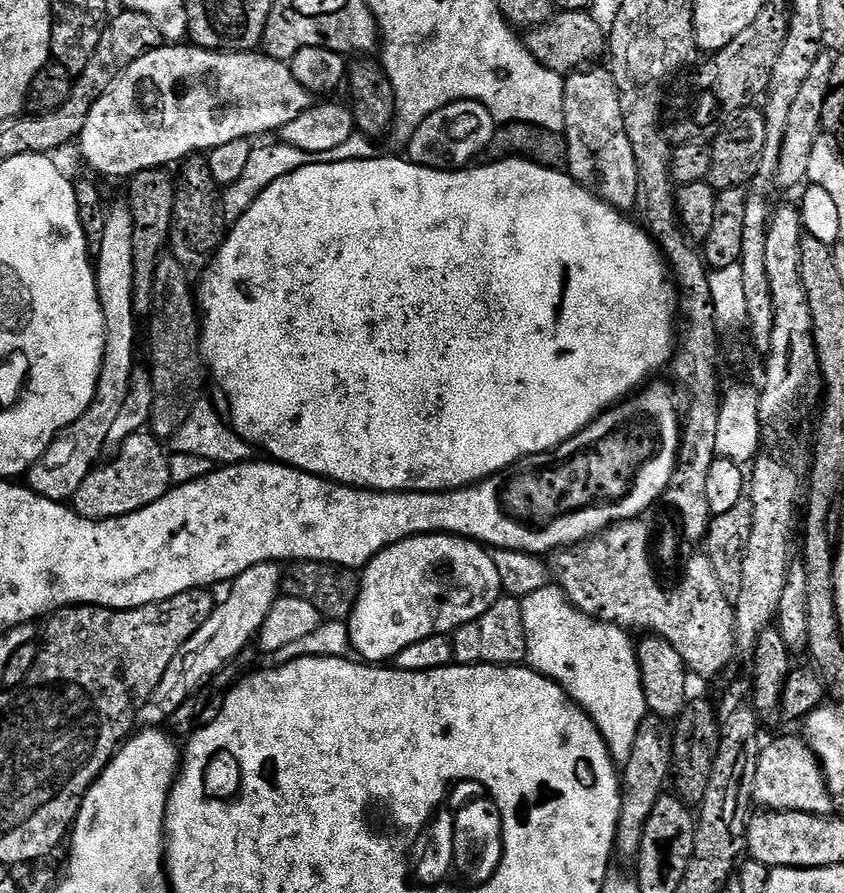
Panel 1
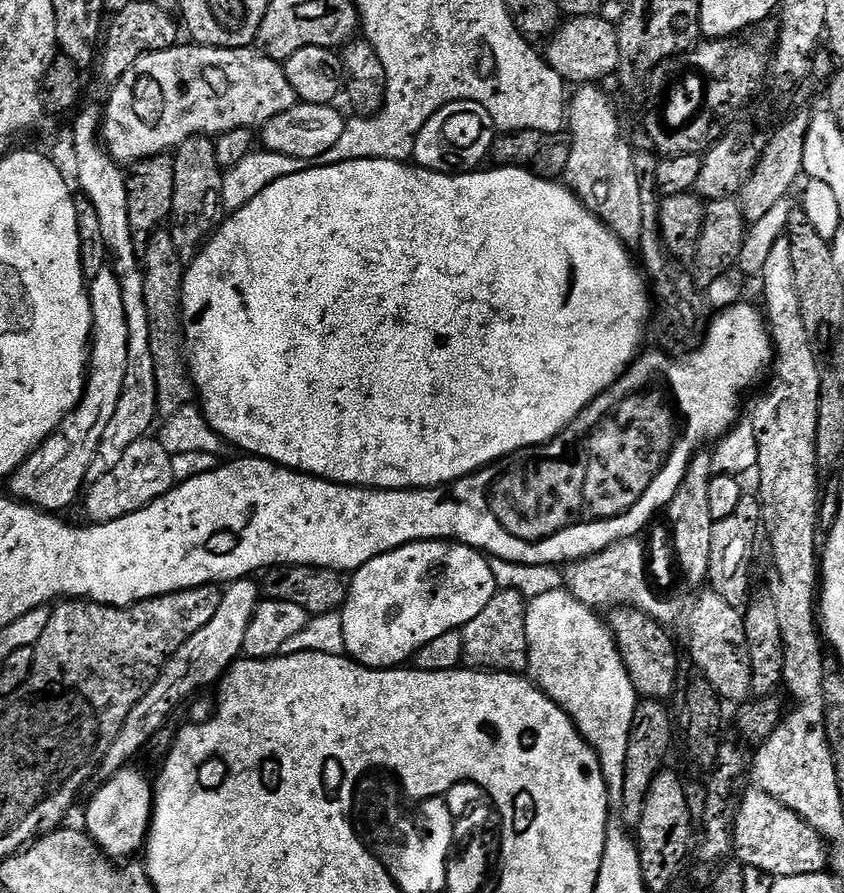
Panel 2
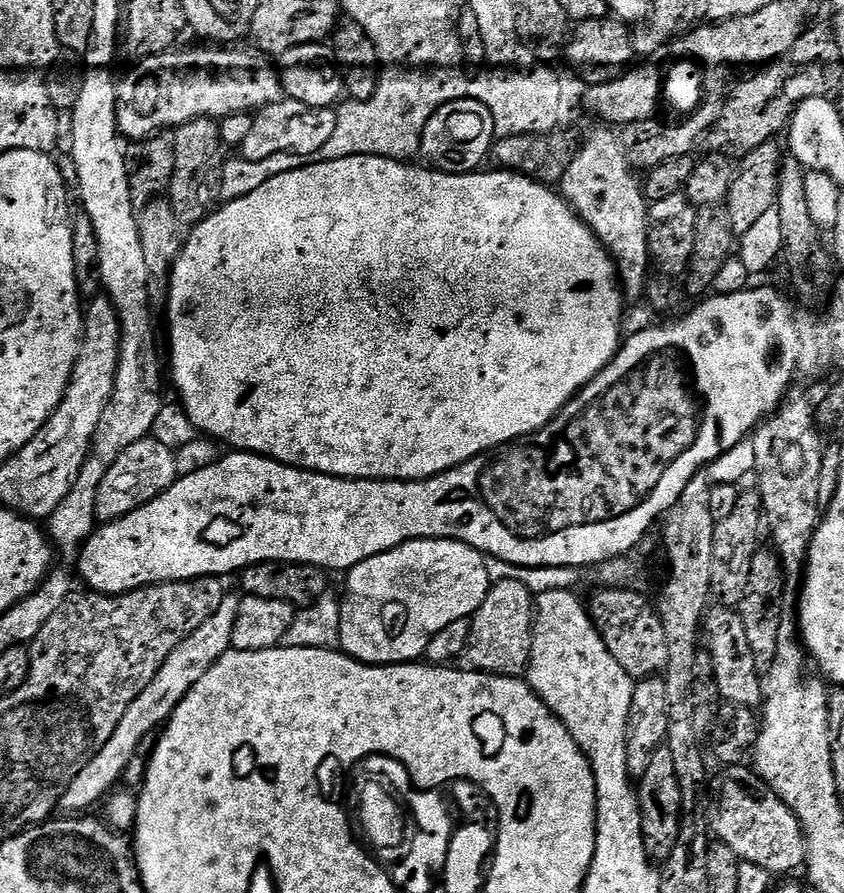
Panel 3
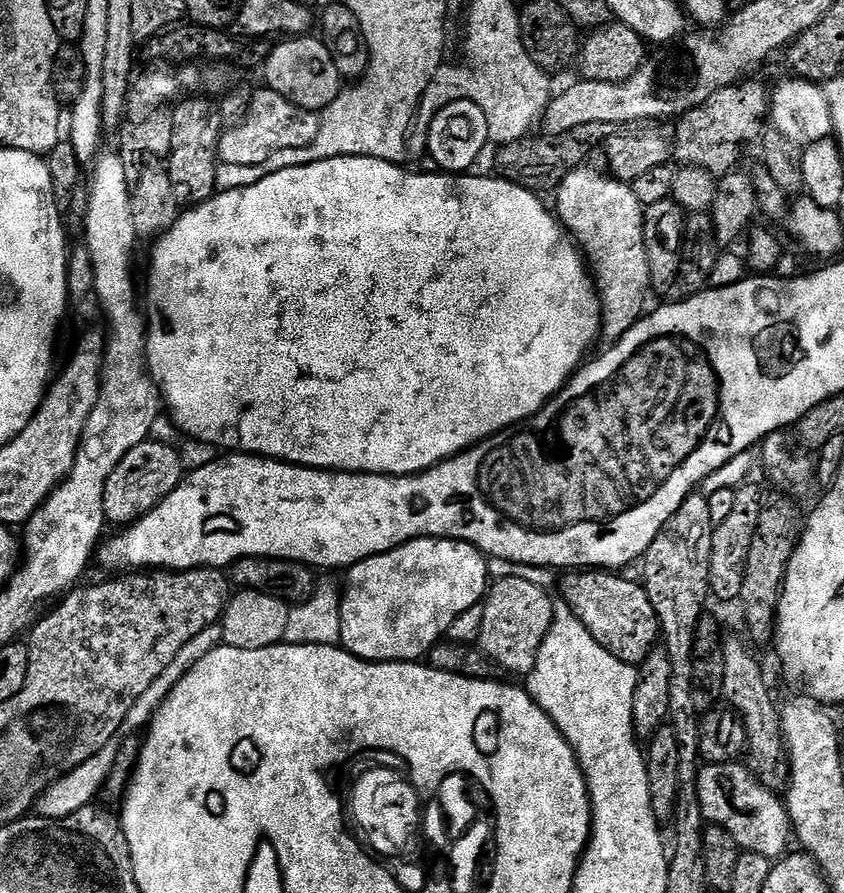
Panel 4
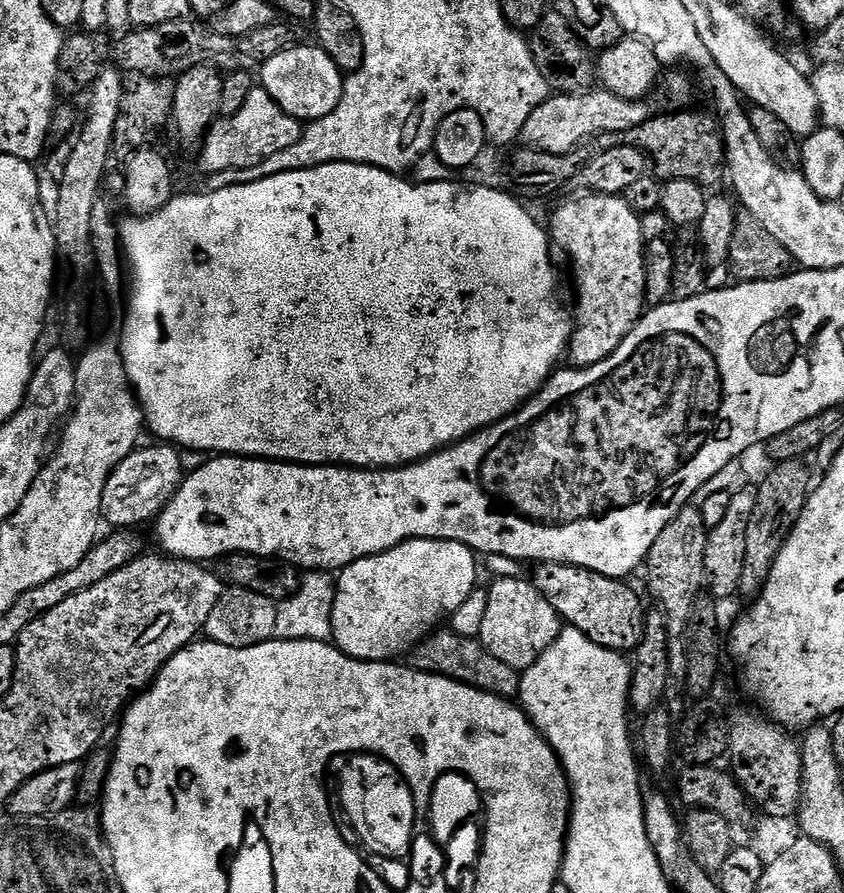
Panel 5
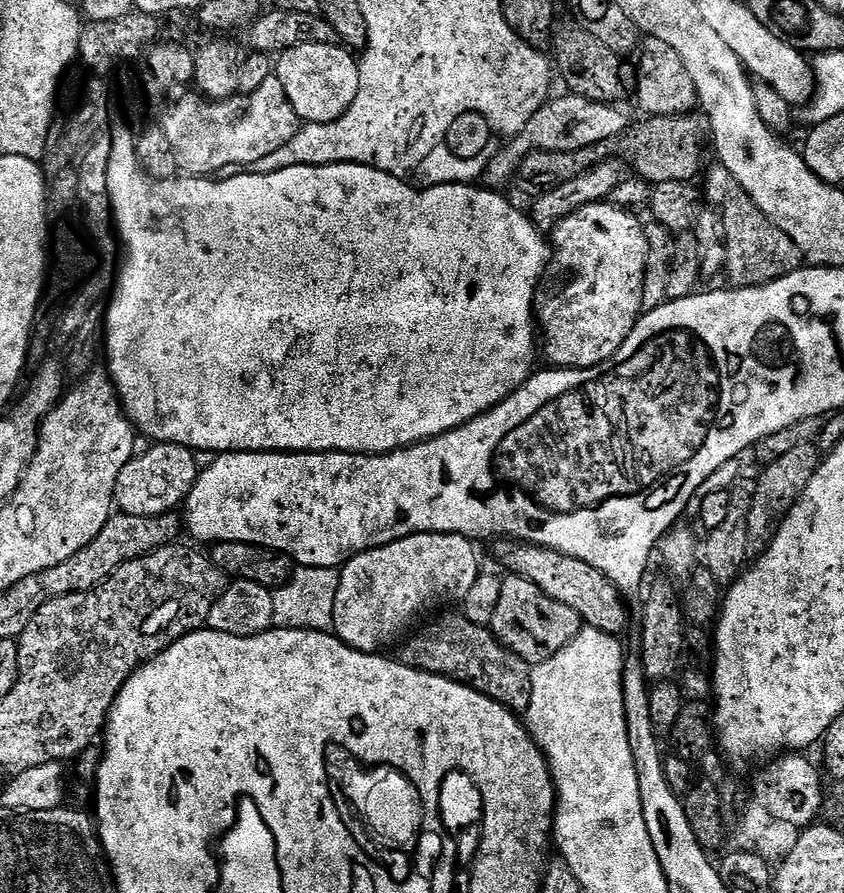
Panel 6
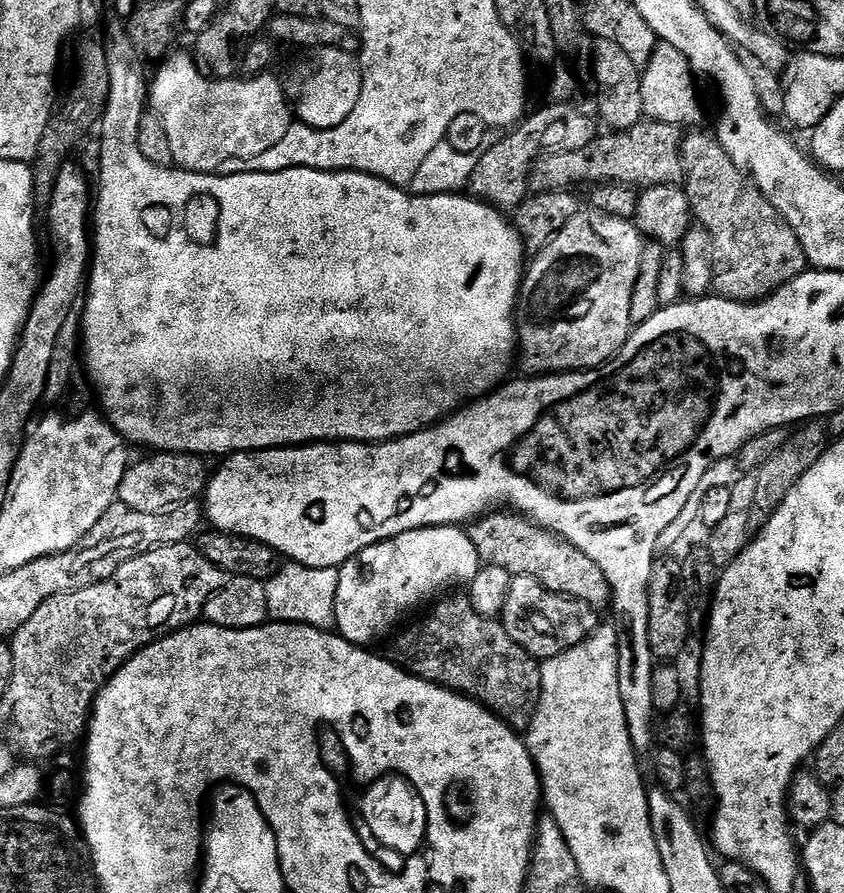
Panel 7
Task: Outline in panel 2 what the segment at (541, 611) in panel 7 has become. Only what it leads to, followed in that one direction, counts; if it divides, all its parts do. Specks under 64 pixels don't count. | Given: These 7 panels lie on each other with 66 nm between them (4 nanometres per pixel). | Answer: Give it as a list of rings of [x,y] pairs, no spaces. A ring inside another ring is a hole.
[[[514,589],[497,591],[486,610],[478,614],[462,629],[464,634],[464,664],[472,670],[491,670],[493,672],[527,673],[528,642],[526,640],[526,614],[528,606],[525,596]]]

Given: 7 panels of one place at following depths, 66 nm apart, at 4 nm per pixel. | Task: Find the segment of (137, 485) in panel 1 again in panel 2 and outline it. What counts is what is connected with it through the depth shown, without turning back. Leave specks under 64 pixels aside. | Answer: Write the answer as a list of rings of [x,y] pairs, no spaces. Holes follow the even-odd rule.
[[[145,438],[134,442],[134,446],[130,446],[130,450],[122,454],[122,462],[118,462],[114,470],[94,481],[92,489],[91,487],[87,489],[89,516],[87,519],[98,524],[114,522],[126,514],[142,510],[147,504],[153,504],[155,500],[165,496],[174,487],[172,458],[172,455],[160,445],[159,439]]]

